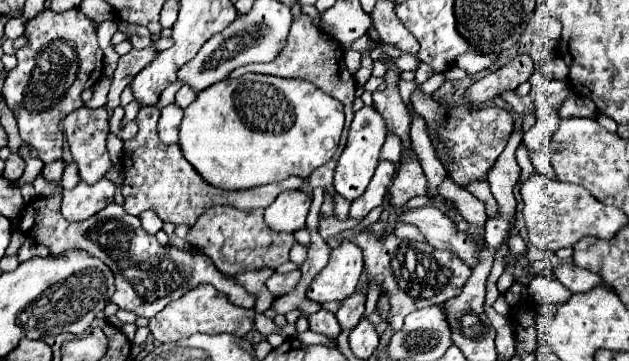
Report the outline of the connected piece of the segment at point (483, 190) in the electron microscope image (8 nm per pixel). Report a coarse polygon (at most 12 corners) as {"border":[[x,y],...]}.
{"border":[[487,180],[467,184],[467,190],[487,204],[487,216],[497,214],[495,198],[491,196]]}

